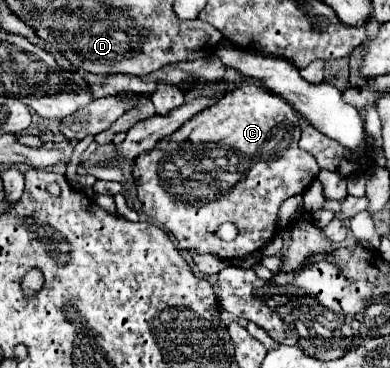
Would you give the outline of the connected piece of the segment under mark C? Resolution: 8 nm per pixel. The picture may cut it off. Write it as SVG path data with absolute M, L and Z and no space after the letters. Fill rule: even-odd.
M242 83L234 91L226 93L218 103L202 111L202 115L196 115L172 135L160 139L152 151L134 161L132 173L136 177L142 211L164 225L166 231L176 237L180 249L196 251L200 255L210 253L220 259L236 259L258 253L276 235L278 207L282 201L308 189L320 171L316 159L298 147L300 135L300 113L296 113L284 97L256 83ZM182 143L188 143L188 147L180 149ZM200 143L222 143L220 147L226 151L198 151ZM222 221L236 223L238 237L234 241L226 243L214 235Z

